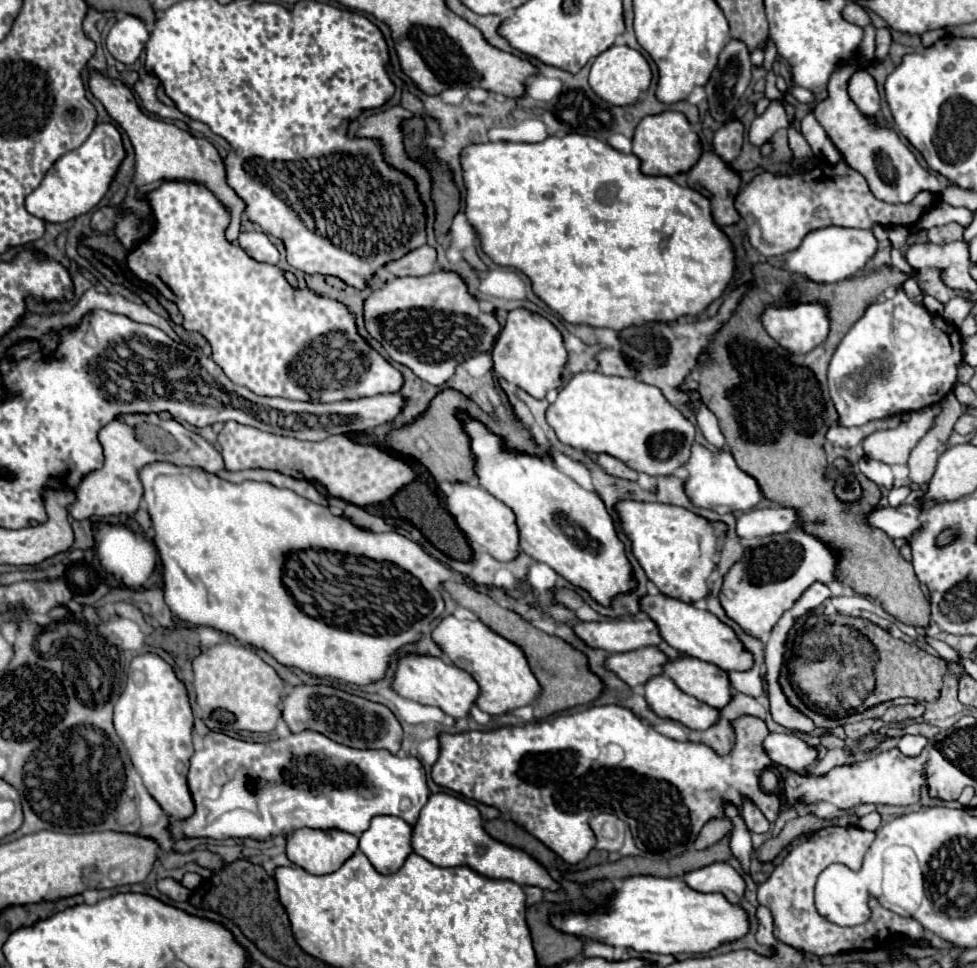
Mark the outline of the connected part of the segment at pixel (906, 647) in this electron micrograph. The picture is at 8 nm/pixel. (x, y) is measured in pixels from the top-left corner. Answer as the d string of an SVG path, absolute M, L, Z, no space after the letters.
M861 620L861 630L865 632L865 636L877 646L879 650L879 664L875 668L875 678L877 678L877 686L875 690L869 694L869 698L863 702L863 710L867 708L873 708L881 702L887 702L887 700L895 700L899 696L907 696L907 698L913 698L915 702L931 702L931 698L935 700L937 696L931 696L931 686L939 686L941 682L941 676L945 672L945 662L941 658L935 658L931 654L927 654L925 650L917 648L915 644L907 644L903 640L897 640L893 638L887 630L879 628L877 624L873 622L865 622Z

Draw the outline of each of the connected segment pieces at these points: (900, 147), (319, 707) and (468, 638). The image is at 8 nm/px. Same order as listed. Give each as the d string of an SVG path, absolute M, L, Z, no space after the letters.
M847 64L841 66L837 72L833 72L829 86L827 86L827 100L819 102L815 106L815 118L825 128L827 136L835 144L835 148L841 152L843 160L849 164L849 168L857 170L869 184L869 190L875 198L889 202L889 204L907 204L911 202L919 192L929 192L935 196L941 196L941 186L935 176L931 176L927 170L919 166L913 152L899 140L899 136L887 128L885 120L867 120L859 108L855 108L853 100L849 97L847 86L849 76L859 70L859 66Z
M299 686L291 692L283 706L283 718L289 724L291 732L313 730L331 738L333 742L351 746L351 748L383 748L391 754L399 754L401 750L401 724L393 716L393 712L377 702L369 702L365 698L341 692L331 686Z
M447 616L433 630L431 638L441 648L443 656L447 654L457 668L465 670L479 684L479 696L475 700L479 710L491 716L501 716L513 708L531 704L539 696L539 682L535 680L521 648L495 634L483 622Z

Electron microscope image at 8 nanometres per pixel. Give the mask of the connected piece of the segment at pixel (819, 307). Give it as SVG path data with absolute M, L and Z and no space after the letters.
M795 302L791 306L765 306L759 314L763 328L769 332L771 338L779 340L783 348L789 352L809 352L819 346L829 334L829 312L823 302Z

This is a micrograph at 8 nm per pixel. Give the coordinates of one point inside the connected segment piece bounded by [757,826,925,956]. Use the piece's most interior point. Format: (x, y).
(788, 893)

